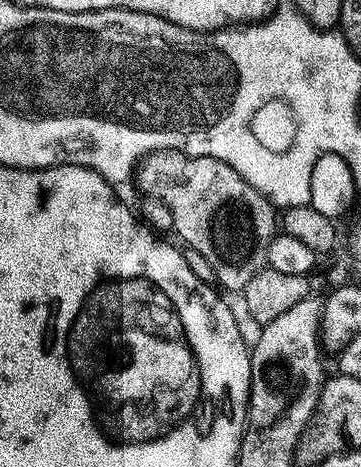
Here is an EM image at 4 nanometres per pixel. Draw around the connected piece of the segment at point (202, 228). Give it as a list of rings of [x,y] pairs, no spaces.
[[[152,152],[142,157],[136,172],[137,180],[143,193],[155,196],[169,206],[174,218],[173,231],[178,232],[179,238],[183,240],[181,243],[204,254],[208,266],[212,266],[214,280],[222,283],[227,293],[241,293],[248,282],[252,282],[252,278],[256,278],[256,274],[267,267],[268,250],[280,228],[275,205],[263,192],[240,178],[240,174],[236,174],[228,162],[203,156],[185,156],[182,152]]]

